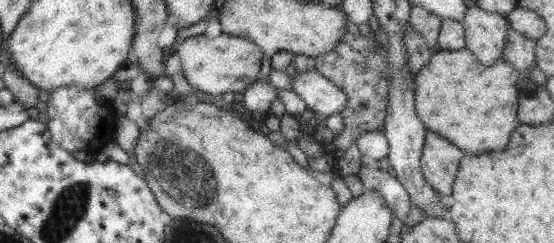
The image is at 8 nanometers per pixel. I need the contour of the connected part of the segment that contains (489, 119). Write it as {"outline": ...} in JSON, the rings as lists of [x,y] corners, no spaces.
{"outline":[[[467,48],[461,50],[439,50],[429,64],[416,74],[415,108],[427,131],[447,141],[451,140],[459,151],[468,156],[480,156],[481,152],[503,151],[510,144],[511,134],[520,126],[517,110],[517,82],[521,73],[507,61],[497,60],[495,64],[483,65]]]}

